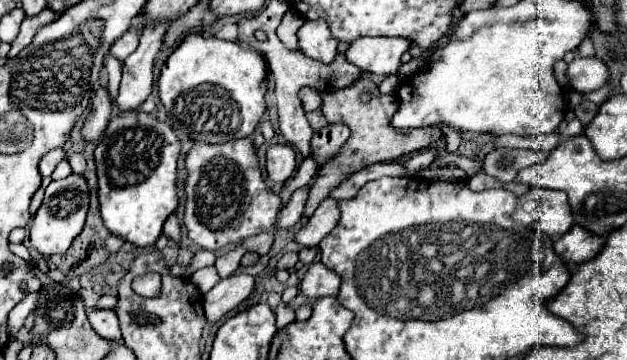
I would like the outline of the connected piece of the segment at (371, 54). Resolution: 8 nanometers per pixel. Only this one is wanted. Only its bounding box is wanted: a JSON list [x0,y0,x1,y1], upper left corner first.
[347,37,411,75]

